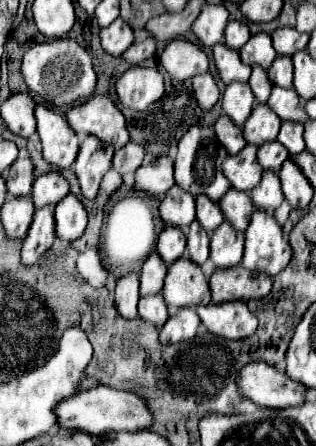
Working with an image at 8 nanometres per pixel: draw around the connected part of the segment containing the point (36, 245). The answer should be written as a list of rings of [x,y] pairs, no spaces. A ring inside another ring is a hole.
[[[54,207],[38,209],[22,241],[22,265],[34,265],[52,247],[54,239]]]

